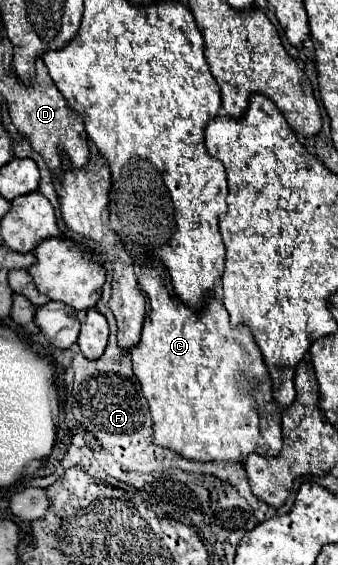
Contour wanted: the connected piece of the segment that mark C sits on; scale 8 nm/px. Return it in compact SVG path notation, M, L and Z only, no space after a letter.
M153 262L141 268L139 288L147 300L147 322L141 342L131 350L133 372L149 402L153 416L153 444L169 448L197 462L243 462L249 454L277 456L283 444L281 412L271 396L271 378L251 332L229 326L229 314L213 296L201 312L187 308L171 288L171 278Z

